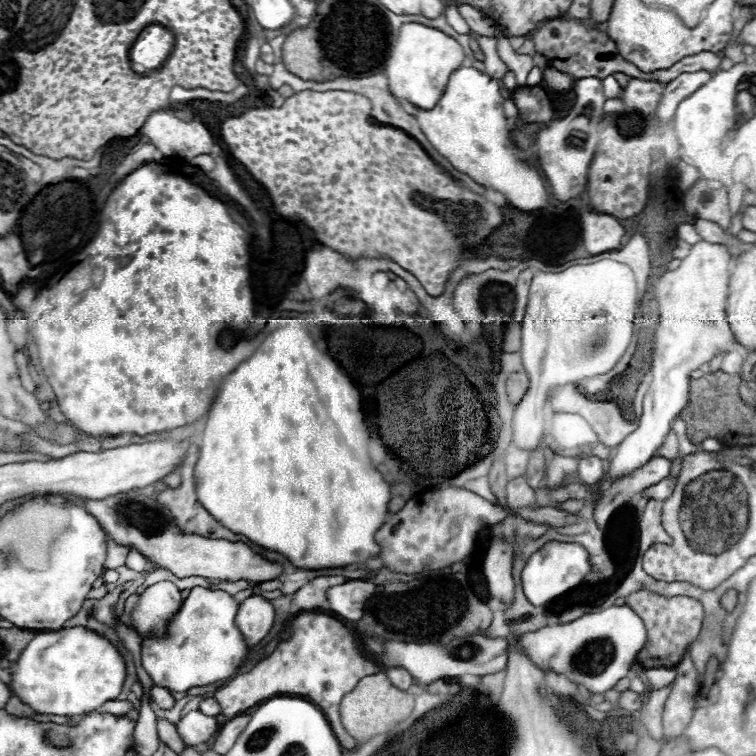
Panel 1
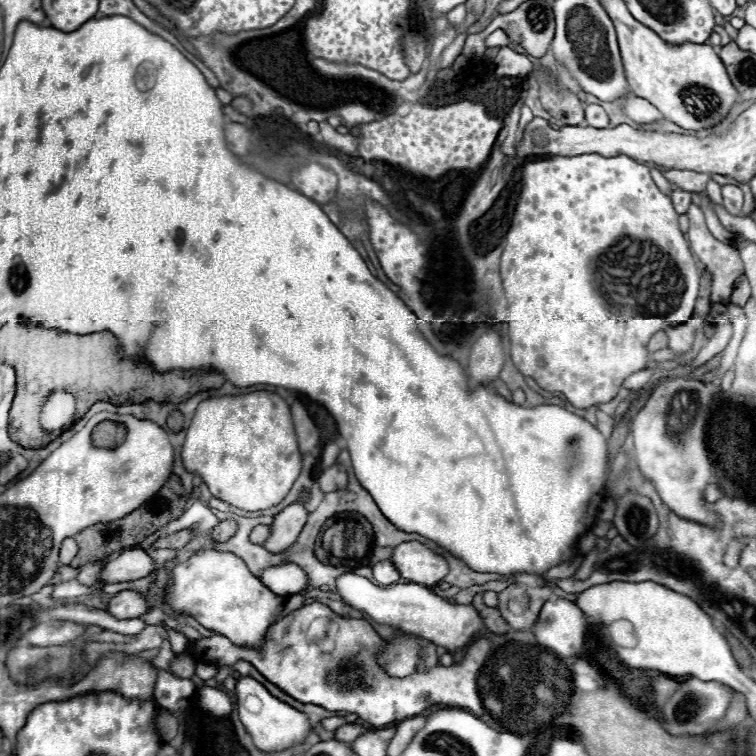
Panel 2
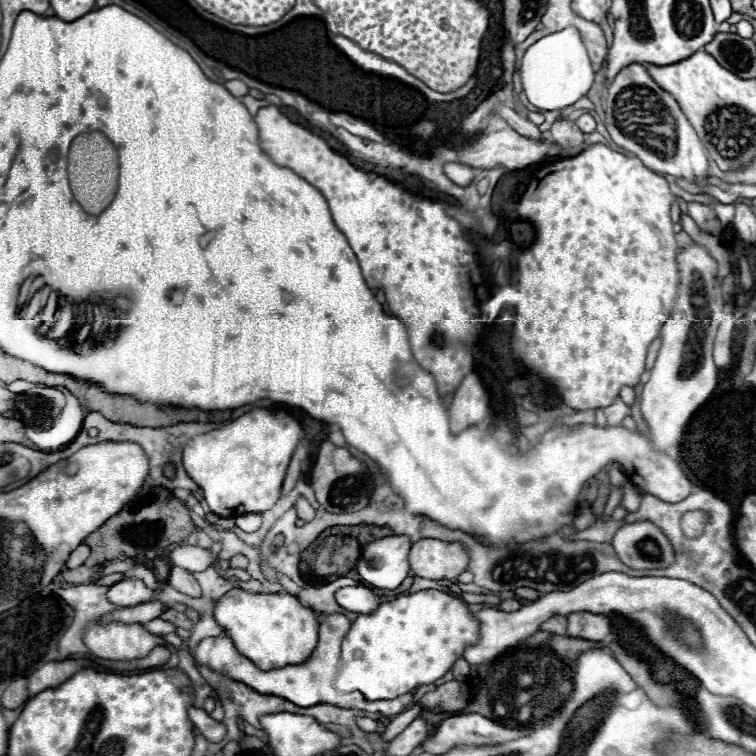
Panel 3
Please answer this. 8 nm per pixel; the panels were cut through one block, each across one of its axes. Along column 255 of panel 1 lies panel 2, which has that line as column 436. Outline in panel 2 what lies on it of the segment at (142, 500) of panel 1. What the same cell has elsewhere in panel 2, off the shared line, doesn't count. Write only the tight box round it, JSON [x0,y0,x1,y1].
[392,542,448,584]

